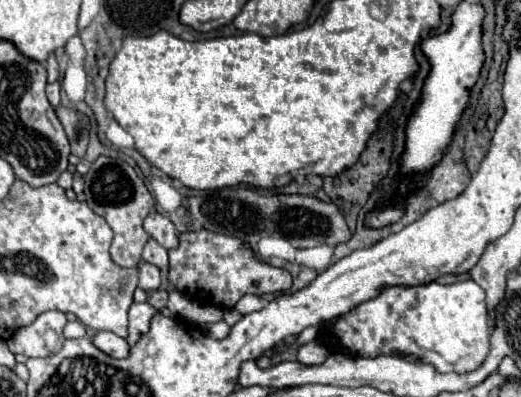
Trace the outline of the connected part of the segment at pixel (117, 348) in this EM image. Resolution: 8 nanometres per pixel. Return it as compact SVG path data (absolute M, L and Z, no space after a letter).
M97 332L91 342L105 352L111 358L125 358L129 354L129 344L125 342L125 338L113 334L113 332Z

